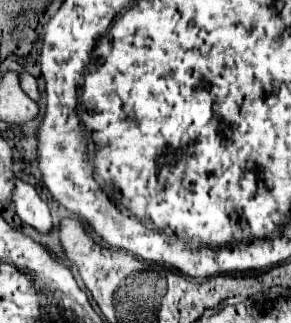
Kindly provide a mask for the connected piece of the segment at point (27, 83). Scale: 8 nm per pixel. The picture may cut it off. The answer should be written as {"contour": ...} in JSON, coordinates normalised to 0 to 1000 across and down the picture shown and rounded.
{"contour":[[[82,226],[82,232],[69,232],[69,257],[76,257],[76,276],[82,276],[82,288],[96,288],[117,313],[137,313],[137,276],[131,276],[131,257],[124,257],[124,245],[103,232],[103,226]]]}

